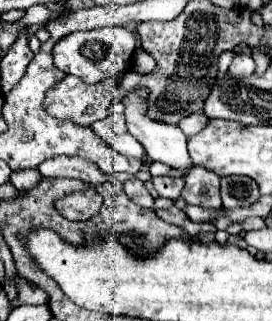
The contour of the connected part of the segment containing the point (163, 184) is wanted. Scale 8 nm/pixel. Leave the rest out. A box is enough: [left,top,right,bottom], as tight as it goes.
[152,176,184,200]

